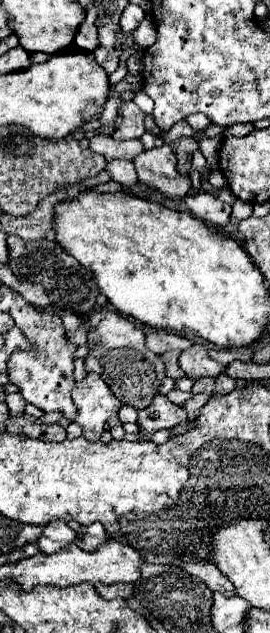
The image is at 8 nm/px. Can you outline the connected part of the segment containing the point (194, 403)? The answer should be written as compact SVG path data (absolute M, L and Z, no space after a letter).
M201 393L201 395L193 395L187 403L185 403L185 409L187 409L187 413L189 413L189 421L195 421L197 417L199 417L199 413L201 413L201 407L209 401L209 397L211 395L207 395L207 393Z

